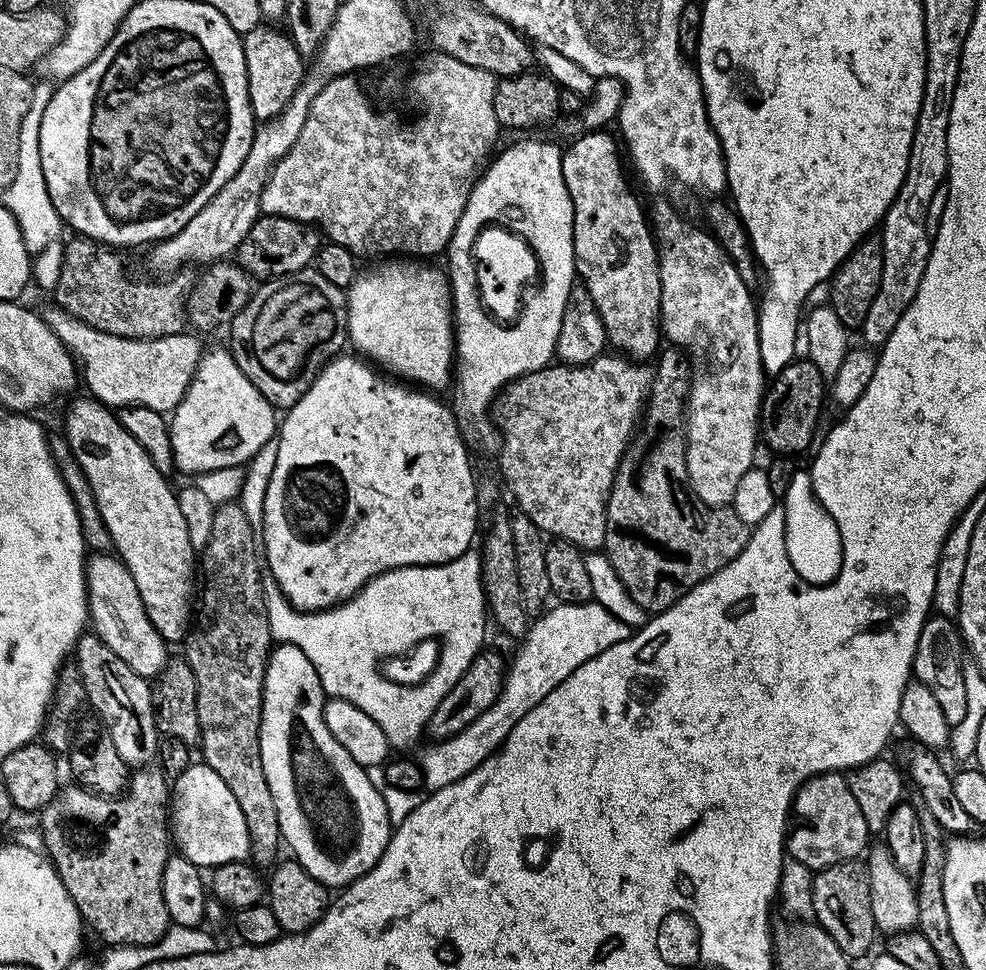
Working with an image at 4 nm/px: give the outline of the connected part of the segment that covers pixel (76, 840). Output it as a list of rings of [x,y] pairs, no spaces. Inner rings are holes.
[[[148,766],[143,770],[136,770],[131,773],[126,791],[122,798],[113,798],[110,796],[99,796],[96,792],[89,792],[83,786],[75,786],[76,788],[61,787],[56,797],[50,801],[45,808],[38,813],[38,831],[44,837],[44,848],[47,857],[50,859],[56,872],[60,875],[66,890],[69,892],[70,898],[73,899],[74,906],[80,911],[83,923],[93,928],[102,939],[104,944],[119,945],[133,944],[134,947],[150,947],[156,944],[163,935],[166,934],[170,921],[168,919],[168,911],[166,910],[166,902],[164,901],[164,891],[162,890],[162,878],[164,877],[164,867],[170,855],[170,784],[166,779],[163,771],[156,766]]]

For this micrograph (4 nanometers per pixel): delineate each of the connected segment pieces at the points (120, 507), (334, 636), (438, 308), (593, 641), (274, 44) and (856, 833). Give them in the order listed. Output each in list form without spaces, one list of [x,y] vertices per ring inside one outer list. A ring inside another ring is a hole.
[[[85,398],[74,401],[64,416],[62,435],[68,441],[72,456],[78,458],[78,466],[82,466],[82,474],[86,474],[90,482],[90,490],[94,490],[94,502],[98,502],[102,522],[106,522],[106,530],[110,530],[115,555],[130,570],[130,578],[134,578],[134,586],[138,586],[138,594],[142,594],[142,606],[146,606],[146,614],[150,622],[154,622],[154,630],[158,630],[169,645],[179,645],[190,631],[190,617],[194,612],[198,552],[190,542],[182,510],[178,510],[176,492],[168,485],[169,477],[160,472],[158,466],[150,462],[150,454],[130,438],[128,431],[118,422],[115,411],[99,400]]]
[[[472,550],[445,564],[392,568],[371,580],[356,596],[321,612],[300,611],[285,598],[276,581],[271,578],[264,580],[264,601],[273,641],[298,646],[298,650],[302,650],[302,654],[310,658],[310,666],[314,666],[325,693],[329,697],[337,696],[346,702],[354,702],[358,710],[370,714],[370,718],[374,718],[374,722],[382,726],[382,734],[386,734],[393,749],[414,743],[420,732],[422,736],[430,714],[438,710],[438,702],[442,702],[442,698],[450,694],[454,682],[458,682],[458,678],[466,674],[470,662],[474,662],[476,655],[485,647],[484,585],[480,582],[479,555]],[[423,640],[437,641],[440,646],[440,657],[436,660],[432,673],[421,684],[395,684],[385,679],[380,669],[382,658],[410,652],[415,644]]]
[[[384,258],[373,264],[376,265],[369,272],[361,271],[357,275],[346,292],[351,347],[356,347],[353,349],[377,369],[401,381],[411,382],[424,390],[446,387],[448,379],[454,376],[454,305],[445,273],[441,269],[440,273],[438,269],[431,268],[428,265],[431,263],[420,258]]]
[[[589,551],[586,559],[593,586],[592,600],[583,604],[557,603],[529,625],[516,659],[513,662],[511,660],[507,667],[504,683],[494,706],[483,711],[465,730],[448,740],[430,745],[432,747],[420,757],[418,763],[423,770],[424,788],[427,791],[448,786],[461,780],[470,770],[476,769],[501,747],[519,719],[542,702],[551,690],[560,686],[578,666],[584,665],[602,650],[624,641],[631,635],[632,630],[645,623],[646,614],[642,606],[638,606],[638,602],[630,598],[626,586],[618,578],[614,566],[610,566],[603,551]]]
[[[261,22],[256,28],[242,36],[246,58],[248,97],[252,114],[260,122],[273,119],[282,112],[290,102],[290,98],[294,97],[294,92],[298,90],[306,73],[305,57],[298,54],[287,31],[280,29],[279,32],[276,28],[278,27]]]
[[[820,772],[809,778],[792,799],[790,816],[794,827],[786,836],[786,852],[807,868],[819,870],[843,860],[855,860],[869,847],[866,818],[862,818],[858,801],[850,794],[850,786],[841,773]]]

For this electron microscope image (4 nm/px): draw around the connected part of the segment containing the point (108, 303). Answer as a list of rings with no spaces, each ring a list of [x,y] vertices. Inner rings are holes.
[[[72,238],[64,244],[64,261],[54,289],[55,307],[66,310],[74,318],[122,338],[153,340],[178,336],[186,328],[189,281],[178,278],[132,280],[117,249],[96,240]]]

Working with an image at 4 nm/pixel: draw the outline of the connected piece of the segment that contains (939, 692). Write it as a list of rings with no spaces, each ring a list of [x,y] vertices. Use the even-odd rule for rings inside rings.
[[[939,614],[929,615],[928,620],[922,626],[922,634],[918,638],[916,657],[912,660],[912,670],[915,679],[930,688],[939,703],[943,717],[950,725],[962,722],[962,718],[966,718],[965,663],[966,648],[962,643],[957,625],[949,617]]]

